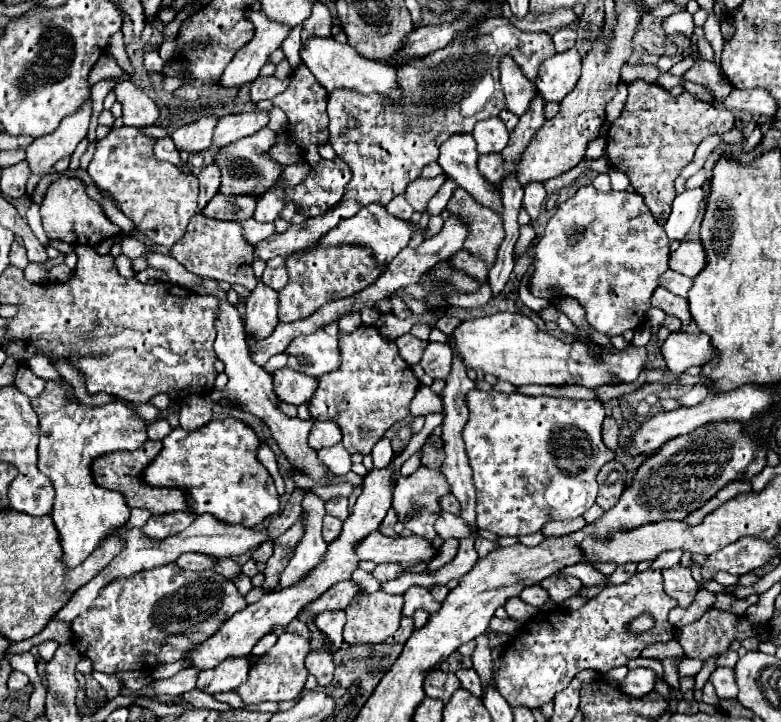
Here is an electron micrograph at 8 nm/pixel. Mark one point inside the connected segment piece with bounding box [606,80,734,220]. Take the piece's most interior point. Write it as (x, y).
(657, 134)

